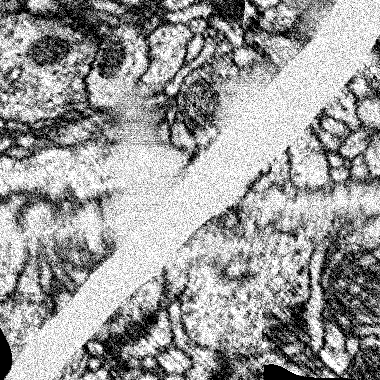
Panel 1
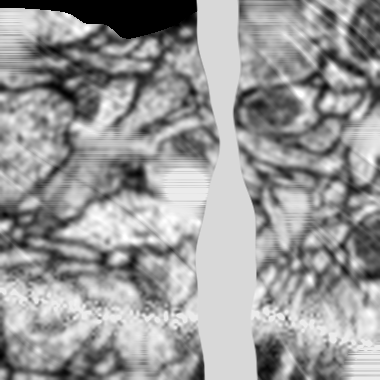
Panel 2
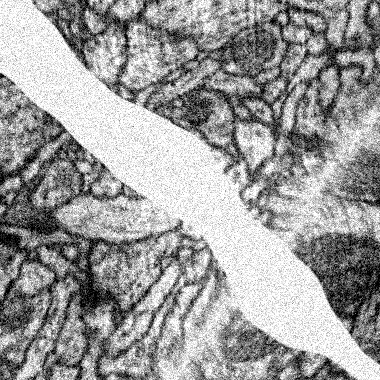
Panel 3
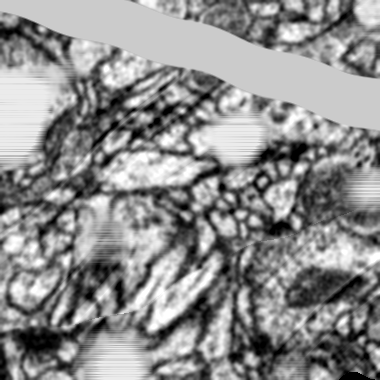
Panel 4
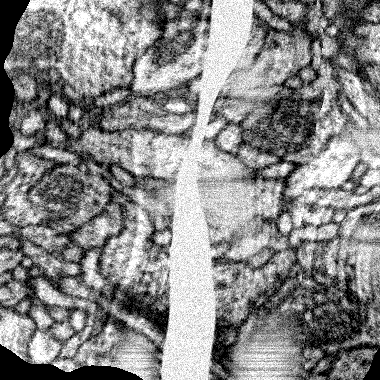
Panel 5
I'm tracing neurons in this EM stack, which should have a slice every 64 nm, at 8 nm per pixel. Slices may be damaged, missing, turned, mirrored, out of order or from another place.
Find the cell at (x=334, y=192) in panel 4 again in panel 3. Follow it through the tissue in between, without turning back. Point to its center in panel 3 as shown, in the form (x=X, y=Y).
(x=378, y=170)

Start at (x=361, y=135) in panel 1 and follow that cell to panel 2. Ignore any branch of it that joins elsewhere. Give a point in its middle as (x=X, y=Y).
(x=326, y=211)

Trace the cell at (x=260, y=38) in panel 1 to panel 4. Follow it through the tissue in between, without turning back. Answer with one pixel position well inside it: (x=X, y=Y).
(x=175, y=94)

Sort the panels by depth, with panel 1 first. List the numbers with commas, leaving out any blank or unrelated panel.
1, 5, 2, 3, 4

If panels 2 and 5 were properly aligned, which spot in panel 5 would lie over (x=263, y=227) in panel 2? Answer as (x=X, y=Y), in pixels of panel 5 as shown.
(x=262, y=191)

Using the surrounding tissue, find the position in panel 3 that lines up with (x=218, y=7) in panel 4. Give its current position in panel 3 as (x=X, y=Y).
(x=247, y=33)

